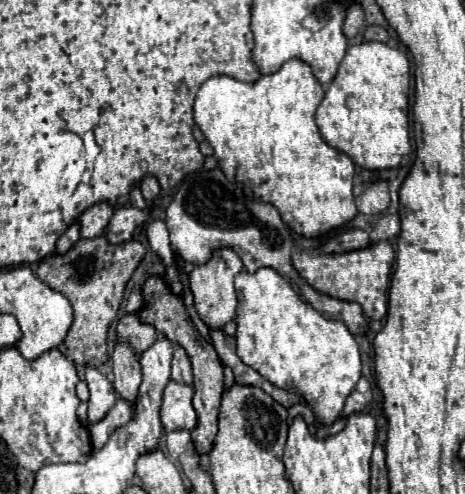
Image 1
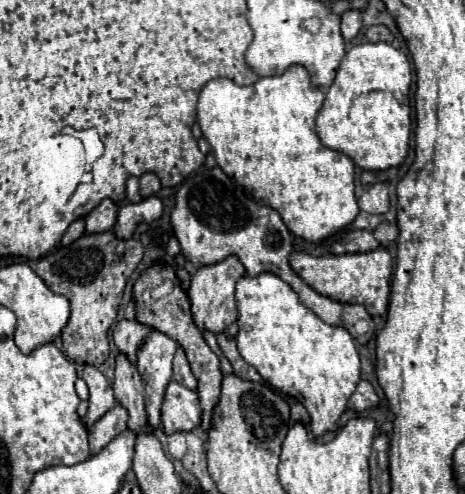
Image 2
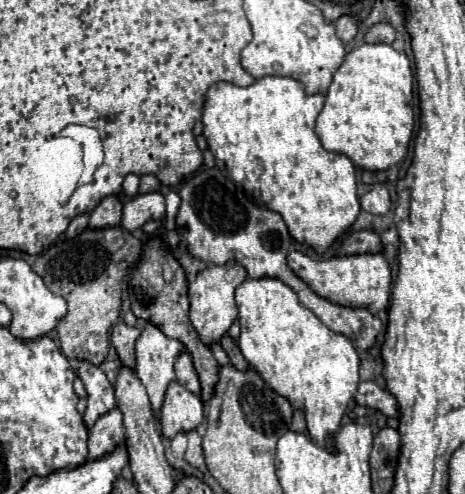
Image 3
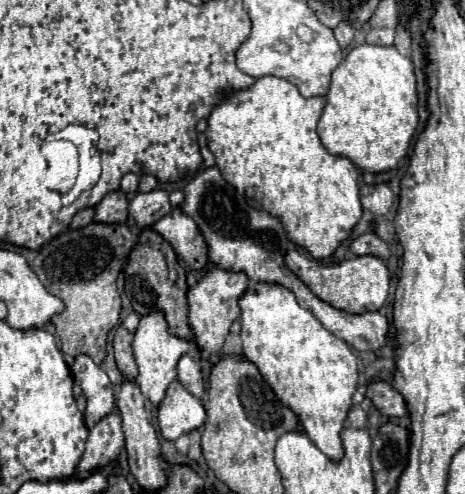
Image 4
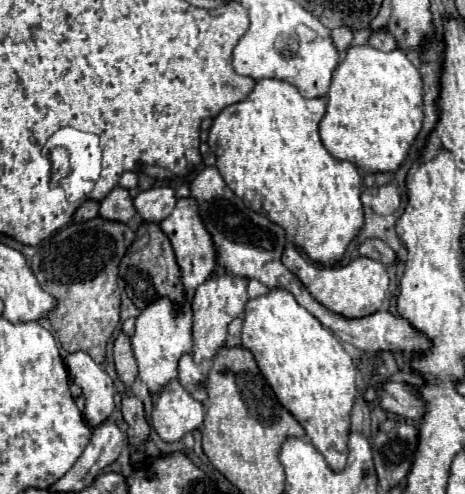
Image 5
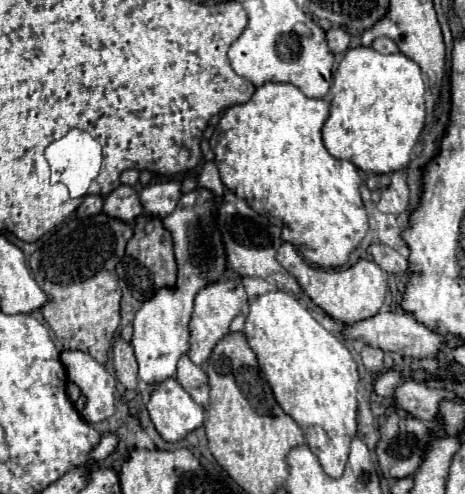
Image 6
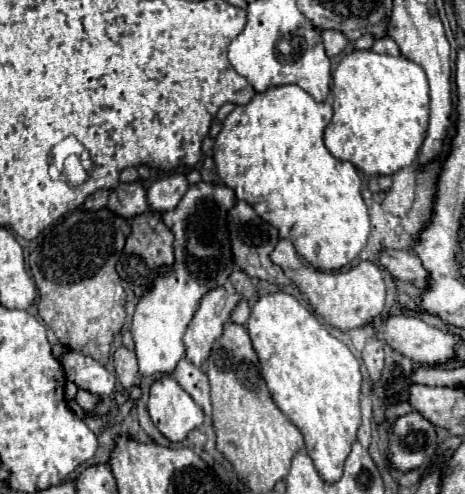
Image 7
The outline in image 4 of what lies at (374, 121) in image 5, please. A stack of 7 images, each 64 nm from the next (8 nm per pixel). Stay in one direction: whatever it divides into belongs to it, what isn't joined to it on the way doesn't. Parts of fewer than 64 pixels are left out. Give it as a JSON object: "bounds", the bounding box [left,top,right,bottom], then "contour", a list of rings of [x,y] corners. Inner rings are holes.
{"bounds":[318,46,418,172],"contour":[[[354,46],[342,64],[332,72],[330,90],[326,96],[326,106],[318,122],[318,136],[324,148],[334,154],[348,158],[352,164],[366,172],[386,172],[398,166],[398,162],[408,154],[410,140],[418,128],[418,92],[416,74],[410,58],[402,56],[394,46]]]}

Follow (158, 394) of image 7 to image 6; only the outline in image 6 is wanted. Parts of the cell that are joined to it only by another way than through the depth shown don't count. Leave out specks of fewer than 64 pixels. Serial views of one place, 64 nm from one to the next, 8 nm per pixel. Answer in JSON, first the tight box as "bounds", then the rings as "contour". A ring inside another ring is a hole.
{"bounds":[148,378,204,442],"contour":[[[166,378],[154,386],[148,414],[166,442],[178,442],[204,424],[204,408],[190,398],[176,378]]]}

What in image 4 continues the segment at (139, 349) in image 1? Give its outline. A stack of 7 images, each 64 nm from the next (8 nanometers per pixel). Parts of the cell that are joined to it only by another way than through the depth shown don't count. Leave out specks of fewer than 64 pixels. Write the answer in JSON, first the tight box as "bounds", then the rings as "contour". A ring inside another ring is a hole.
{"bounds":[114,326,138,382],"contour":[[[118,326],[114,334],[114,356],[116,356],[116,364],[122,376],[134,382],[138,376],[138,368],[136,368],[134,352],[132,352],[132,334],[124,326]]]}

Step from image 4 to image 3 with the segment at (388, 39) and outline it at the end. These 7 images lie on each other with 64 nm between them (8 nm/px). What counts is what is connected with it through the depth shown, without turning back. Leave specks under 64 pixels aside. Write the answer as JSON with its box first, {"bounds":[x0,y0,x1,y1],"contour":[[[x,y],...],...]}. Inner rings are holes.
{"bounds":[364,24,394,44],"contour":[[[374,24],[368,32],[366,32],[366,38],[364,38],[368,44],[378,44],[378,42],[384,42],[384,44],[392,44],[394,40],[394,28],[390,24]]]}

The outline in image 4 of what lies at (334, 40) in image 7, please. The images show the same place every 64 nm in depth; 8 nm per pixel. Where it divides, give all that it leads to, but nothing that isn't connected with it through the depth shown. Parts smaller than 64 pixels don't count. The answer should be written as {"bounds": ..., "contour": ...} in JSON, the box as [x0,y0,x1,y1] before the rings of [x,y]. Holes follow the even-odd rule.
{"bounds":[334,22,354,48],"contour":[[[340,22],[336,28],[334,28],[334,36],[340,44],[340,48],[348,48],[352,38],[354,38],[354,28],[348,24],[348,22]]]}

